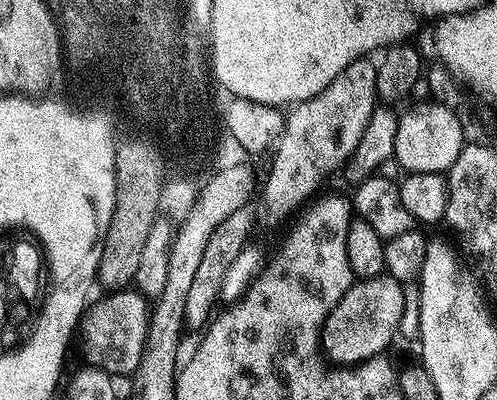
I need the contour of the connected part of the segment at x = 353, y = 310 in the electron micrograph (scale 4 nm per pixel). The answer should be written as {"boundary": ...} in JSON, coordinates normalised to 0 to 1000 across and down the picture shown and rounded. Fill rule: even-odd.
{"boundary":[[[781,683],[714,703],[658,798],[648,833],[654,880],[664,883],[684,913],[759,900],[767,890],[761,885],[803,835],[813,793],[815,728],[817,718]]]}

